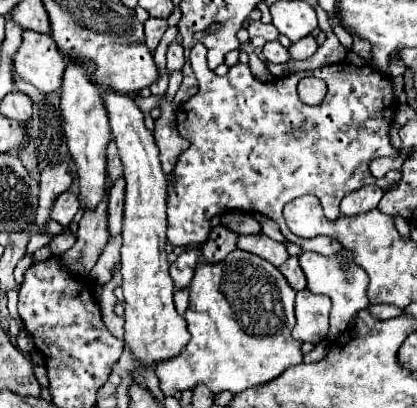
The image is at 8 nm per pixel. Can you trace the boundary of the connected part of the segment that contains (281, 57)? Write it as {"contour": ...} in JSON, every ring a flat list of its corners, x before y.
{"contour":[[277,40,267,42,267,44,263,46,263,56,265,56,269,62,273,62,273,64,283,64,283,62,289,60,287,48,283,48]]}

